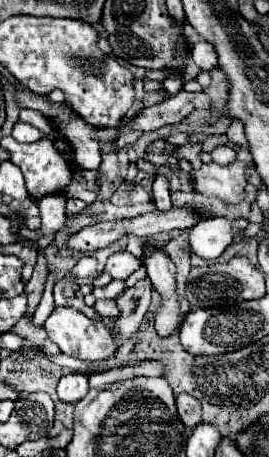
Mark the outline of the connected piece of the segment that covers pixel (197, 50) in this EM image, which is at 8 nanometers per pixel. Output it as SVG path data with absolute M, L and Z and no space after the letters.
M201 40L201 42L191 46L191 58L201 70L217 68L217 52L215 52L213 44L209 44L205 40Z

